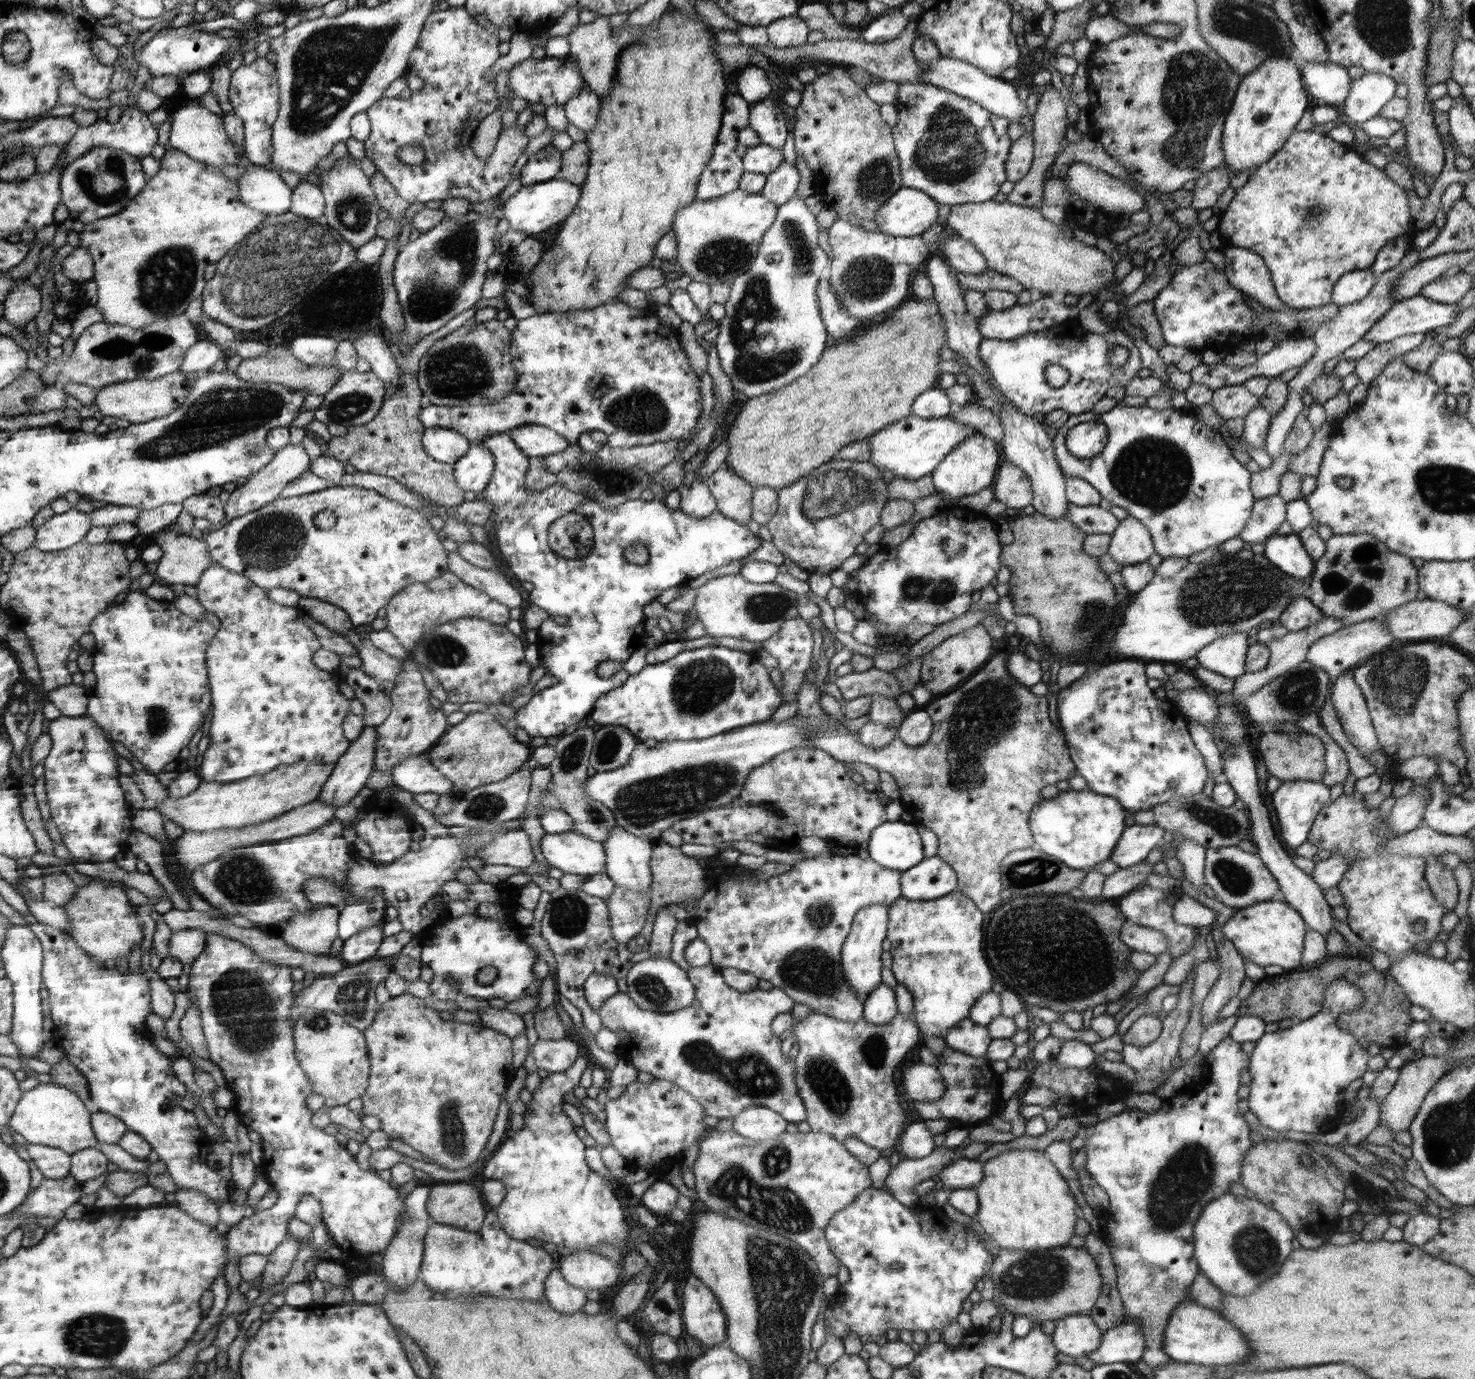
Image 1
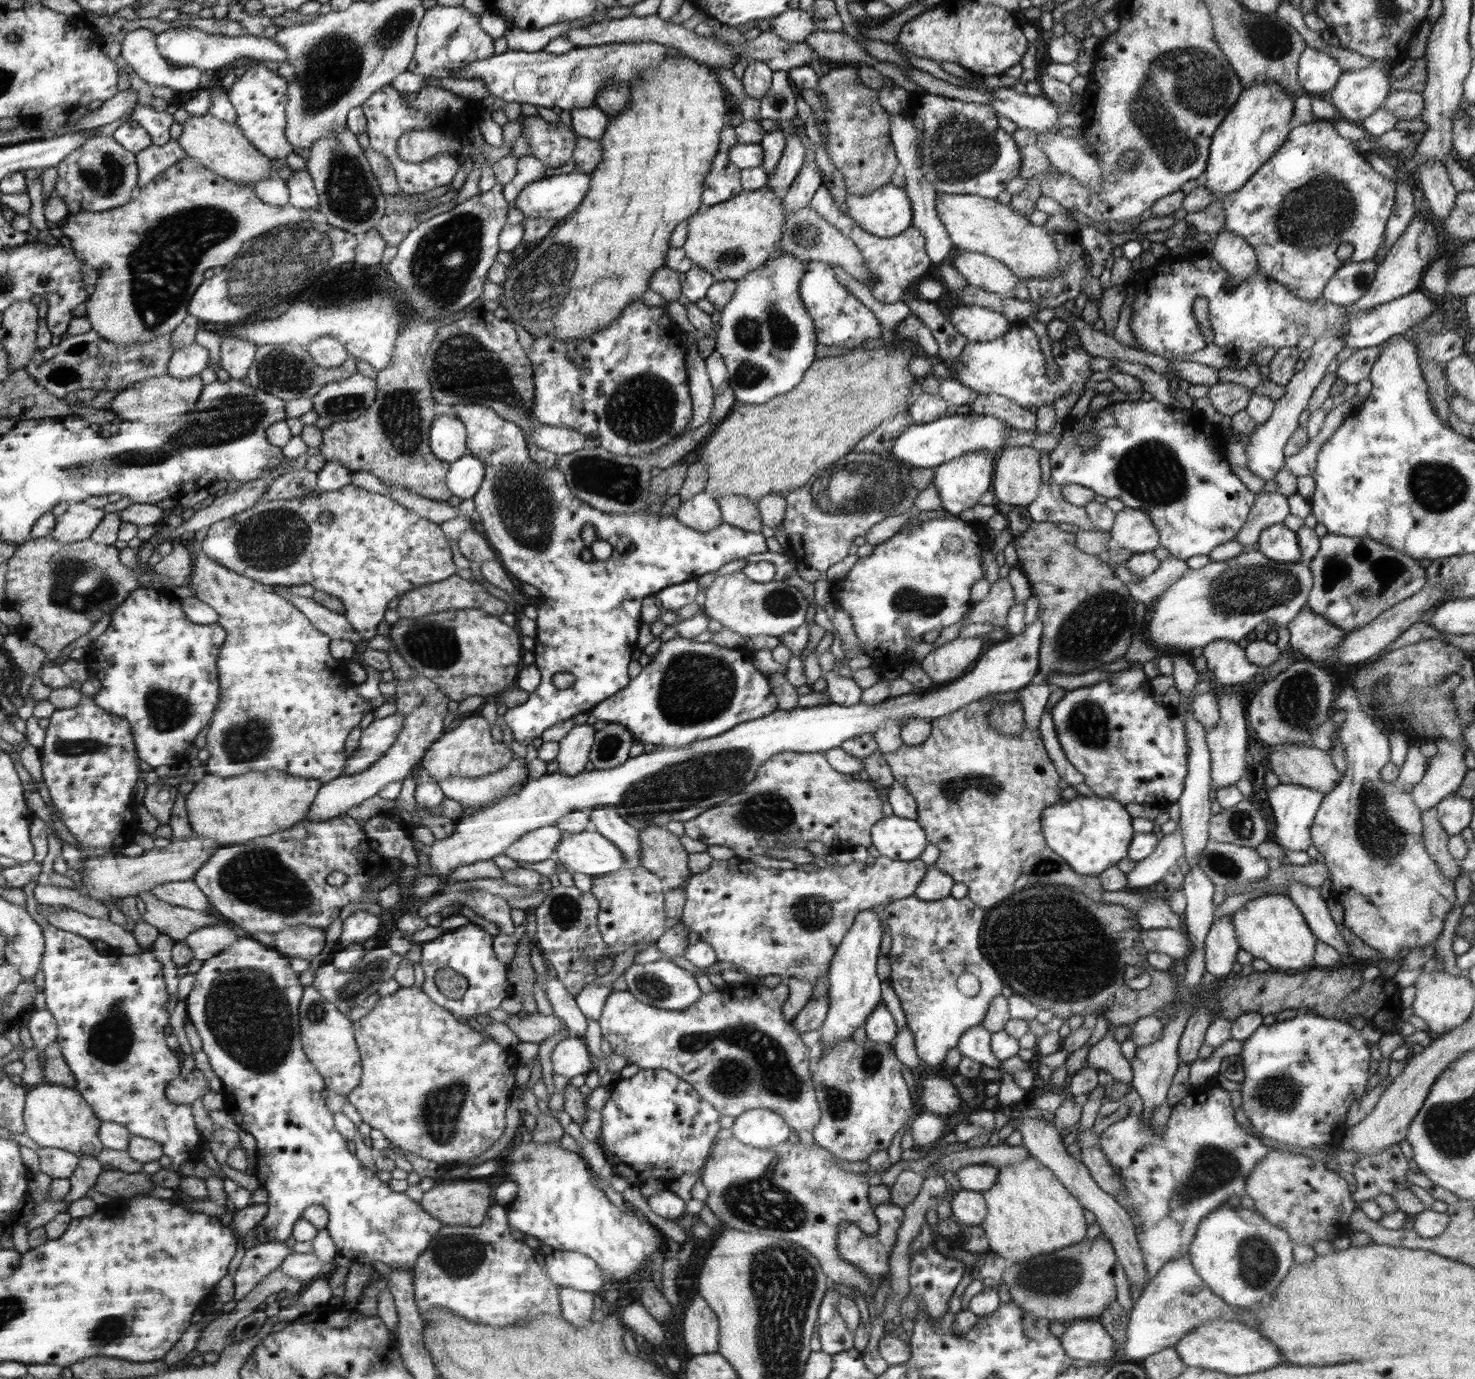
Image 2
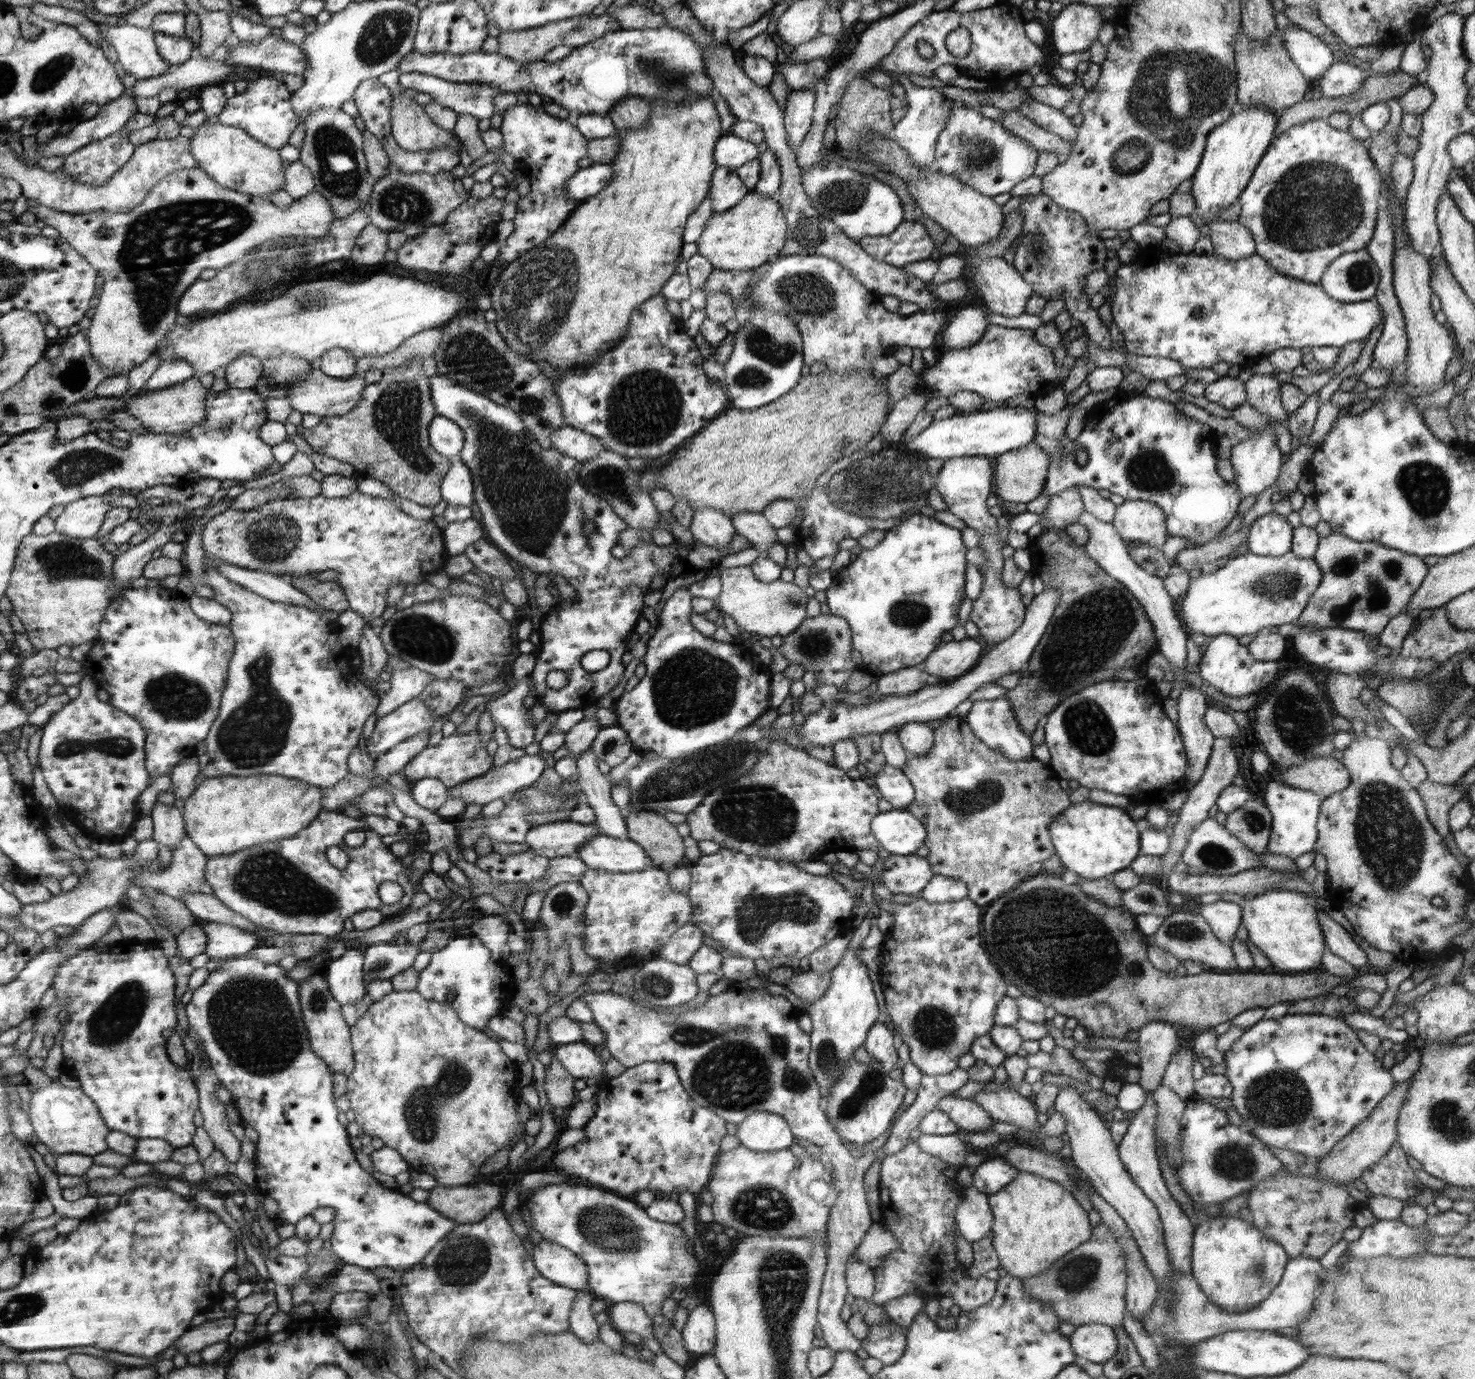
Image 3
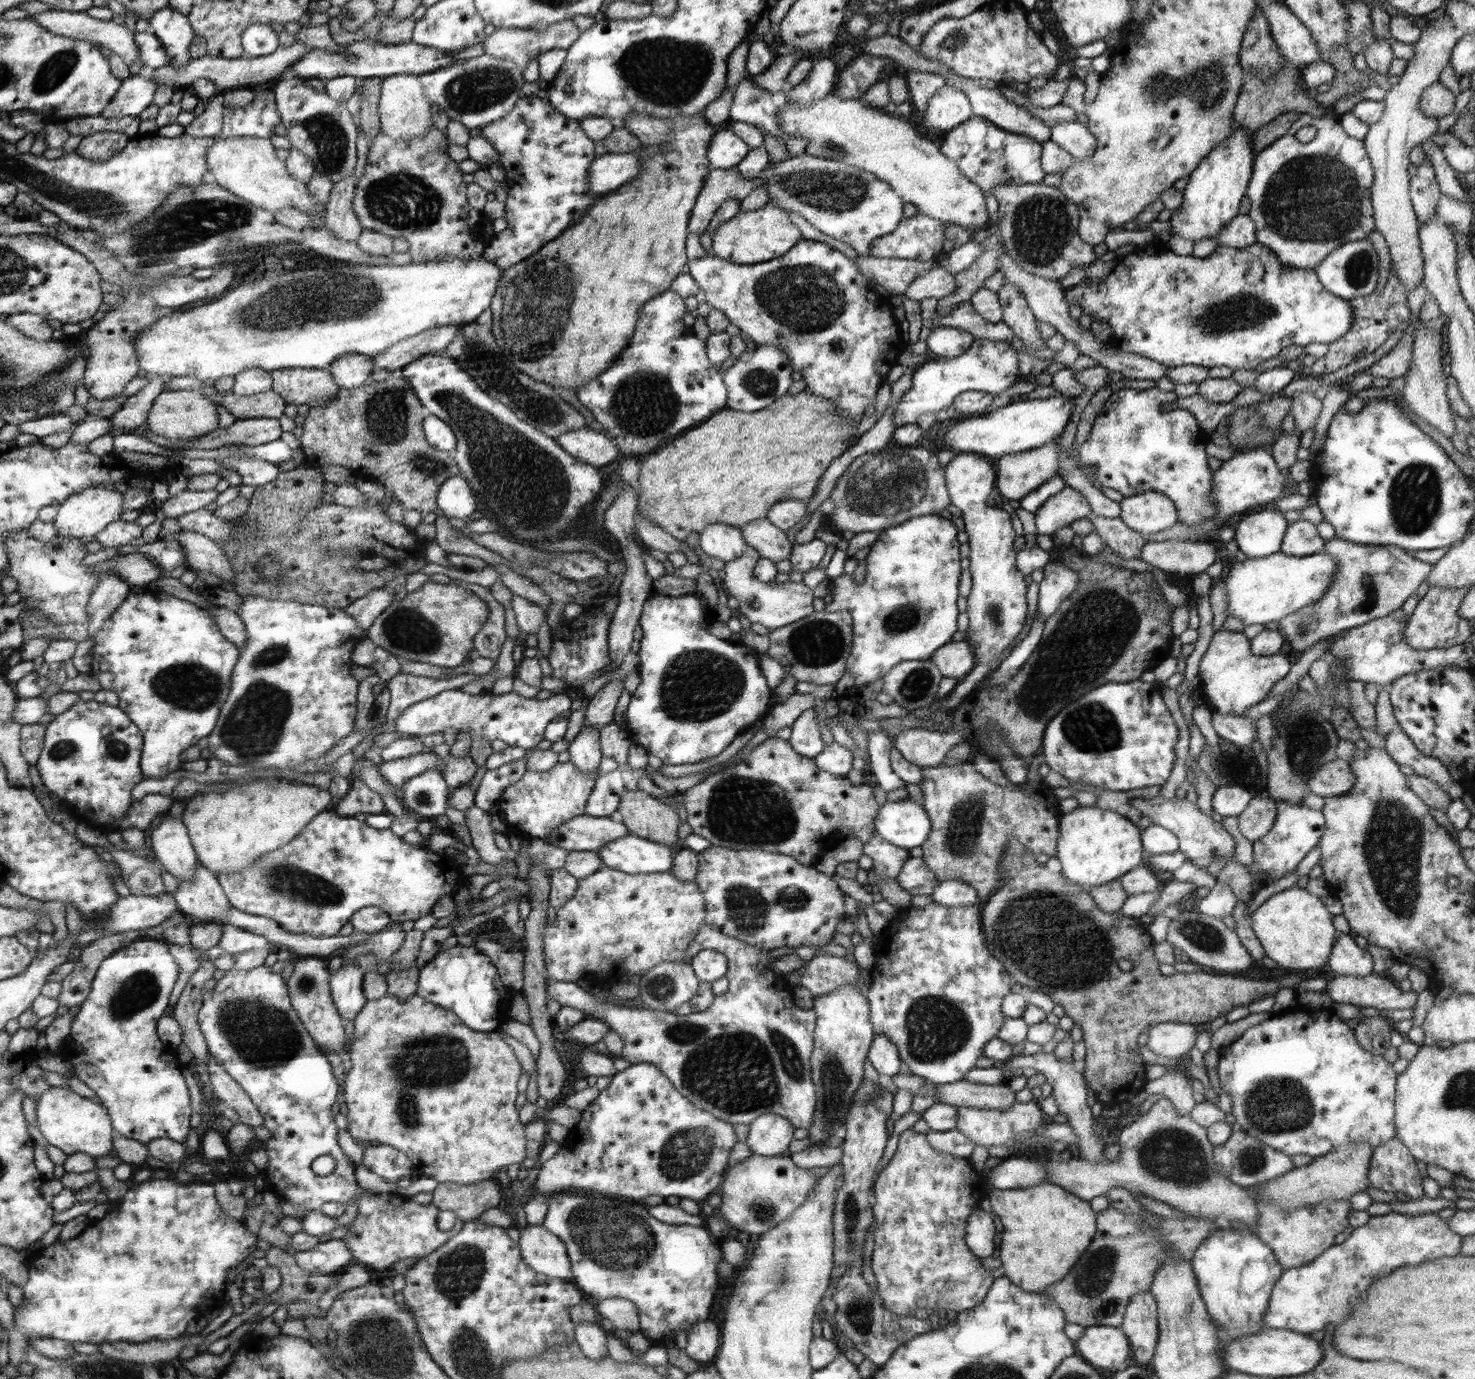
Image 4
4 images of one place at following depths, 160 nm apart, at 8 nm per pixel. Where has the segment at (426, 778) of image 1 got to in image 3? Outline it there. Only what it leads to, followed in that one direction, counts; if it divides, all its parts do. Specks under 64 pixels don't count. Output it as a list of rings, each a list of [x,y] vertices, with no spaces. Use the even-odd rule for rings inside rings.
[[[525,753],[504,766],[493,767],[484,776],[476,777],[476,780],[448,790],[454,798],[464,801],[466,806],[473,802],[484,806],[498,798],[511,800],[512,793],[536,784],[547,766],[540,754]]]

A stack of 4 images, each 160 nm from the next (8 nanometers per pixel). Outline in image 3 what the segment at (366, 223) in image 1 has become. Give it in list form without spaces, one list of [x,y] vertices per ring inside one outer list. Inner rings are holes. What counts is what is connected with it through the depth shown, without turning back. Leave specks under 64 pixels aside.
[[[320,108],[303,118],[304,140],[300,146],[300,162],[308,166],[315,181],[315,190],[321,192],[332,205],[336,219],[351,215],[354,211],[370,210],[372,187],[375,181],[366,170],[362,154],[362,133],[354,123],[354,117],[343,110]]]

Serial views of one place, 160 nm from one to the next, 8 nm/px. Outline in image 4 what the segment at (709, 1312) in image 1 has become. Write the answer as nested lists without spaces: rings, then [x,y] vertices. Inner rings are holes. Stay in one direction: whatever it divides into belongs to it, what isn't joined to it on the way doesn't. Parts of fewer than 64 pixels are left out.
[[[701,1320],[694,1324],[687,1333],[685,1353],[698,1362],[713,1360],[721,1346],[720,1330],[711,1320]]]

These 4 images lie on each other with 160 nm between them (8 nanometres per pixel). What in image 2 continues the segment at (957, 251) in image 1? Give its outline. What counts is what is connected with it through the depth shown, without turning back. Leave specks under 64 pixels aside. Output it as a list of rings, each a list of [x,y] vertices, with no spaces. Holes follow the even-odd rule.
[[[961,250],[953,266],[968,284],[1002,296],[1014,298],[1016,284],[1022,281],[1006,264],[979,252]]]

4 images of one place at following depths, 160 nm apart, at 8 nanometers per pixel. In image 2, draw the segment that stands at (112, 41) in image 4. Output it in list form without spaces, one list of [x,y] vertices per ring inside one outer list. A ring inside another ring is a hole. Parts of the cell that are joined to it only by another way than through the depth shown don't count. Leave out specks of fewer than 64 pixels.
[[[148,28],[126,34],[121,41],[122,59],[152,88],[163,85],[178,93],[200,89],[202,71],[195,67],[170,65],[158,52],[155,38],[154,32]]]

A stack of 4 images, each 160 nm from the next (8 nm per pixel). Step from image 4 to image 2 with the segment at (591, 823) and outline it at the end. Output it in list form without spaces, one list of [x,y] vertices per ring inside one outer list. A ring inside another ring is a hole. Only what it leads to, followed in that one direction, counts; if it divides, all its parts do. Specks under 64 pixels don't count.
[[[556,825],[544,826],[522,836],[520,840],[512,843],[503,854],[510,856],[516,862],[536,863],[555,858],[558,843],[564,834],[565,832]]]

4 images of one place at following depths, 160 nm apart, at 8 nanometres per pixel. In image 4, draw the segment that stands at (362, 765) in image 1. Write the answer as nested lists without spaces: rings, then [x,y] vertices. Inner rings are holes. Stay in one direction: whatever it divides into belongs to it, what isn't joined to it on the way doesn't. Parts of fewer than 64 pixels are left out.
[[[463,689],[444,690],[434,698],[427,698],[409,706],[392,722],[401,735],[408,735],[411,739],[422,739],[426,735],[442,732],[450,736],[458,730],[467,728],[472,739],[503,740],[507,746],[534,749],[538,742],[544,740],[544,728],[554,720],[558,714],[574,708],[576,704],[567,694],[554,694],[549,698],[538,700],[522,698],[515,691],[504,694],[493,692],[483,695],[473,695]]]

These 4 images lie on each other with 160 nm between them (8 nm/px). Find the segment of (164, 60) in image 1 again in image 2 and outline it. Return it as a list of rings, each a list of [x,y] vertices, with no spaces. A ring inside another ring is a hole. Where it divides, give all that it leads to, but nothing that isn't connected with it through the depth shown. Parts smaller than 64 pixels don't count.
[[[189,27],[174,28],[166,32],[156,34],[156,46],[162,58],[170,65],[178,68],[195,67],[200,71],[221,69],[222,66],[249,58],[257,63],[264,63],[275,67],[279,63],[288,61],[288,54],[280,44],[276,44],[272,38],[257,38],[256,36],[222,36],[207,34],[198,29]]]

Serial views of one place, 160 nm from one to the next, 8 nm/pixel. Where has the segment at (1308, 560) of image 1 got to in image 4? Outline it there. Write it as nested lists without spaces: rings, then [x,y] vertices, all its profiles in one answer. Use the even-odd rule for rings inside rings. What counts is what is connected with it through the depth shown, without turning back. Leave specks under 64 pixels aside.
[[[1263,509],[1255,514],[1246,514],[1238,522],[1234,541],[1246,557],[1271,556],[1281,552],[1288,526],[1284,513]]]

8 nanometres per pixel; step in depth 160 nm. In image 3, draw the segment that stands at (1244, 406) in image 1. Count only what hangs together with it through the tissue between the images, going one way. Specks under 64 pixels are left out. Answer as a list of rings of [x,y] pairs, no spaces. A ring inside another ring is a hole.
[[[1223,376],[1205,386],[1203,394],[1210,400],[1224,408],[1234,410],[1246,403],[1247,392],[1245,383],[1240,379]]]

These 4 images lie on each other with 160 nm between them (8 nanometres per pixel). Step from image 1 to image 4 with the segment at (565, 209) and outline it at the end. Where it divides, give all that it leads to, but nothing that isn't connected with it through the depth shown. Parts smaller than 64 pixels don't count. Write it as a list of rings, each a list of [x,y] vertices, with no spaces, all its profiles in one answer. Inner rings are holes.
[[[636,152],[604,154],[592,161],[588,171],[589,187],[598,194],[619,190],[640,175],[640,158]]]

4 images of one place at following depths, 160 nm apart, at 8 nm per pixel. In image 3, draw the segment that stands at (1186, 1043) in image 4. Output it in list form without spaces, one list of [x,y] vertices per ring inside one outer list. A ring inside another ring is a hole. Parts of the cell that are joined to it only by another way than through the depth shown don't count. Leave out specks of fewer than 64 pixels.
[[[1163,1021],[1150,1022],[1138,1033],[1140,1063],[1137,1067],[1141,1072],[1139,1083],[1145,1092],[1161,1084],[1171,1057],[1180,1051],[1183,1042],[1178,1038],[1178,1030]]]

